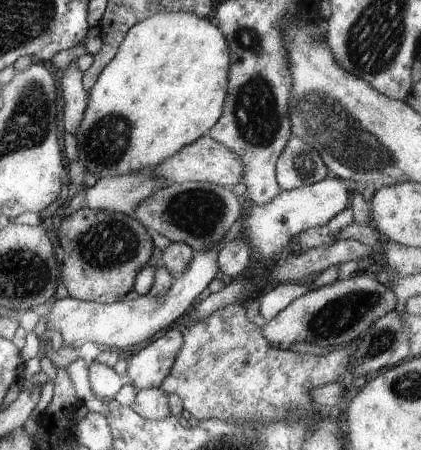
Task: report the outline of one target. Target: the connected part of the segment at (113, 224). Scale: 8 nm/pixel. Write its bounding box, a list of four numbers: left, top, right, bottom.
[55,208,153,304]

